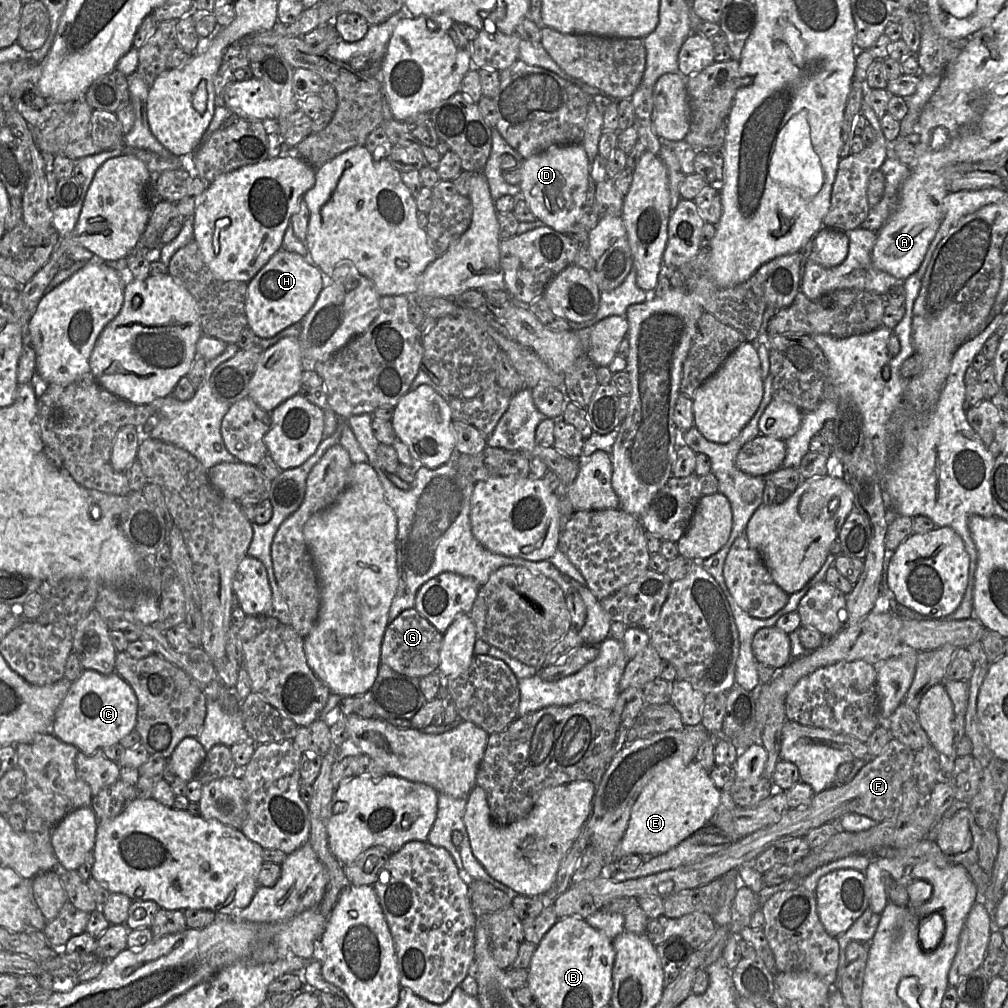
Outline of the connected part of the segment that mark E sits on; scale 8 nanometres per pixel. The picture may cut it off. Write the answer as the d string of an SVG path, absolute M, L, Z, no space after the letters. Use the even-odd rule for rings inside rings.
M696 760L684 767L656 772L636 799L626 831L620 841L623 854L657 856L667 852L716 814L721 791L713 783L709 771Z

